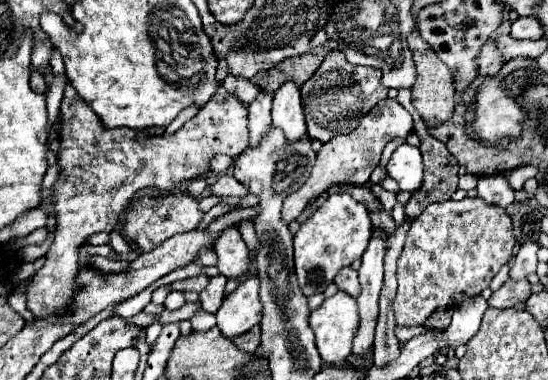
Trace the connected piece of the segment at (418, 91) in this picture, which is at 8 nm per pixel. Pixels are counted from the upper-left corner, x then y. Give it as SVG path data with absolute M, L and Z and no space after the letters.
M414 30L408 36L408 46L414 54L414 64L416 64L416 72L418 72L414 88L412 88L412 104L428 128L440 126L452 118L454 106L456 106L456 102L454 102L456 92L454 92L454 80L450 76L450 68L446 68L446 64L442 64L442 60L438 60L438 54L428 48L428 44L422 40L418 30Z

